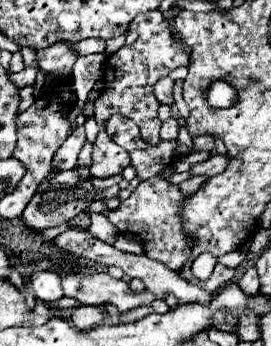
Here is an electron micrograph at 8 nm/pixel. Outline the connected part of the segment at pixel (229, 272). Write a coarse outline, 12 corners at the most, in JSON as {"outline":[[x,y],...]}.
{"outline":[[215,265],[213,275],[199,283],[209,293],[233,281],[235,269]]}

